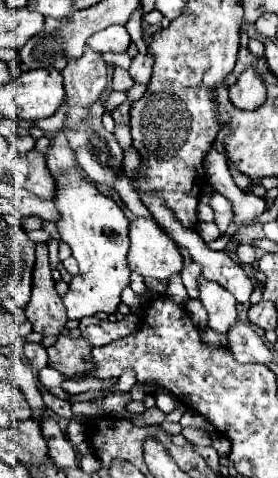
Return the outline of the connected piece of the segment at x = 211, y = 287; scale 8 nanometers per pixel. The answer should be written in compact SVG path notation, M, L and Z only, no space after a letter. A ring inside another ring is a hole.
M199 276L199 300L209 314L209 326L217 332L227 332L227 328L237 318L237 300L217 282L209 282Z

